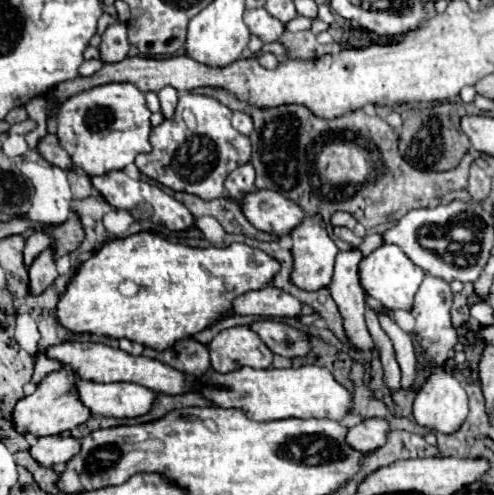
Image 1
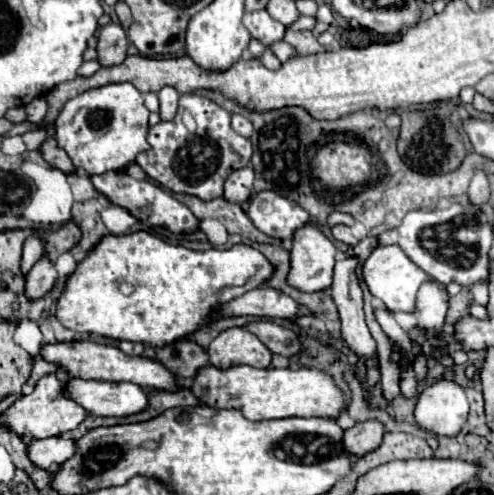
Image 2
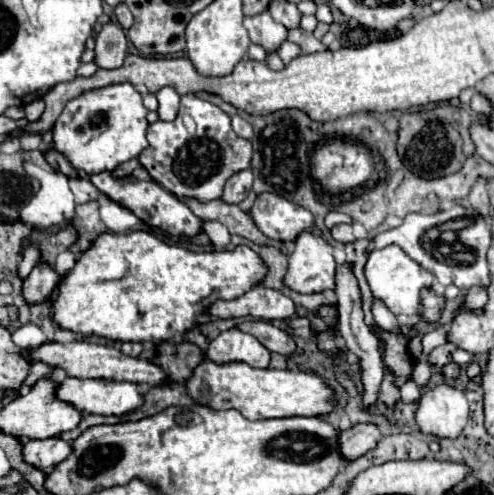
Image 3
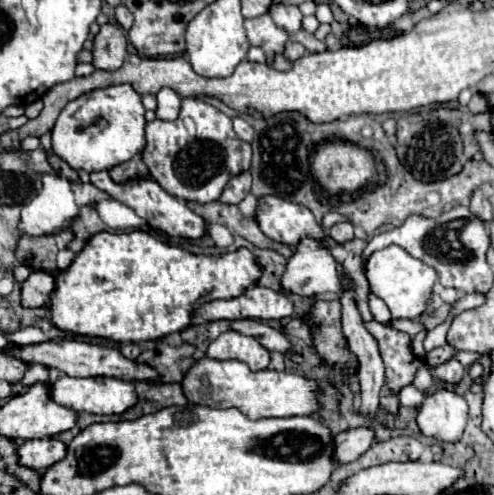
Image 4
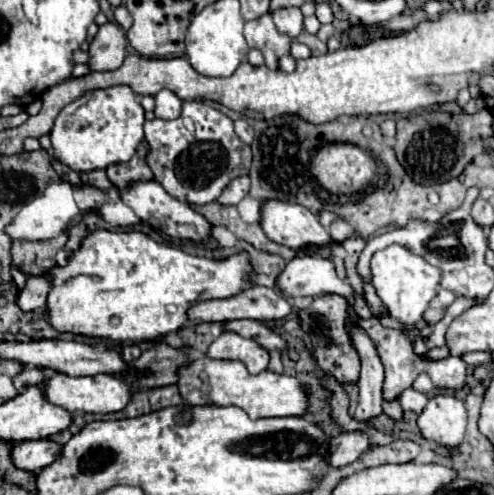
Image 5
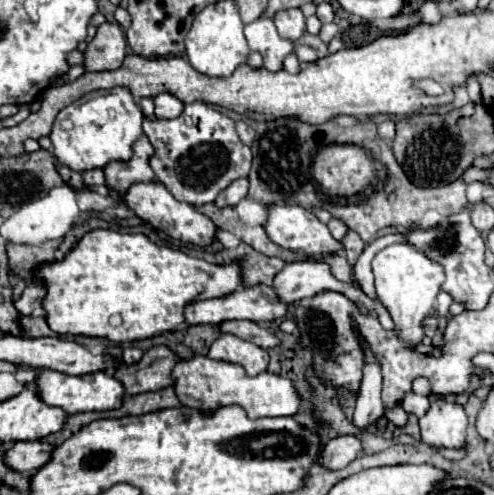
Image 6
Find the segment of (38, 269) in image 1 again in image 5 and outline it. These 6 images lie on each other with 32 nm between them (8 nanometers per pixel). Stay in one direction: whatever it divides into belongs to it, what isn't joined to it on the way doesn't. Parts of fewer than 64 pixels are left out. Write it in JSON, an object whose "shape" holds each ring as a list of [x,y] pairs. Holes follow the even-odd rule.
{"shape":[[[46,274],[30,276],[26,280],[26,286],[22,288],[22,292],[18,296],[18,306],[26,312],[28,310],[44,310],[50,288],[52,288],[52,282]]]}

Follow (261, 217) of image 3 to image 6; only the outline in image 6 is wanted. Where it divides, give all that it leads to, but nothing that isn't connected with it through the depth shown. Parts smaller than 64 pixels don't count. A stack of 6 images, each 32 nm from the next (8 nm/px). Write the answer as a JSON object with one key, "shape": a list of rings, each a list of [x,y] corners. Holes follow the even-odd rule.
{"shape":[[[270,204],[264,230],[268,232],[268,238],[272,242],[276,242],[278,246],[300,252],[300,254],[306,254],[306,256],[320,256],[322,252],[334,252],[334,250],[342,248],[342,242],[332,238],[330,230],[314,216],[314,212],[310,212],[310,210],[302,208],[302,206]]]}

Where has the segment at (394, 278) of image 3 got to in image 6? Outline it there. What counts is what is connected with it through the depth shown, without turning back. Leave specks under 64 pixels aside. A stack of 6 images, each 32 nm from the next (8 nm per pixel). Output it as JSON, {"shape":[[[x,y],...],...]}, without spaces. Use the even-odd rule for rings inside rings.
{"shape":[[[392,244],[374,256],[372,272],[374,272],[376,294],[384,304],[384,308],[390,312],[392,320],[396,322],[398,336],[408,344],[416,346],[424,338],[422,320],[432,310],[432,304],[444,282],[442,266],[428,260],[422,252],[418,252],[410,244]]]}

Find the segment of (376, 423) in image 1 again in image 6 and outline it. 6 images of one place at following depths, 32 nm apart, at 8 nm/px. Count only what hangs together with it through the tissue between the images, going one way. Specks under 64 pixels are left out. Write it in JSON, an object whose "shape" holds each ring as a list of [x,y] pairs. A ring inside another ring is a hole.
{"shape":[[[338,436],[326,444],[318,462],[330,470],[340,470],[348,466],[352,460],[356,460],[360,452],[362,452],[362,442],[358,436]]]}

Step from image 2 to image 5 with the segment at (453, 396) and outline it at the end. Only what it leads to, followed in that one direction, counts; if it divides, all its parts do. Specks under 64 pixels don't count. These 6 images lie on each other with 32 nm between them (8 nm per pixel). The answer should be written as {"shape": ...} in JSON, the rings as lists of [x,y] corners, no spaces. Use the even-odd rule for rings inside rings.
{"shape":[[[438,392],[428,398],[422,414],[418,416],[418,428],[424,438],[442,446],[458,446],[466,430],[466,404],[452,392]]]}

